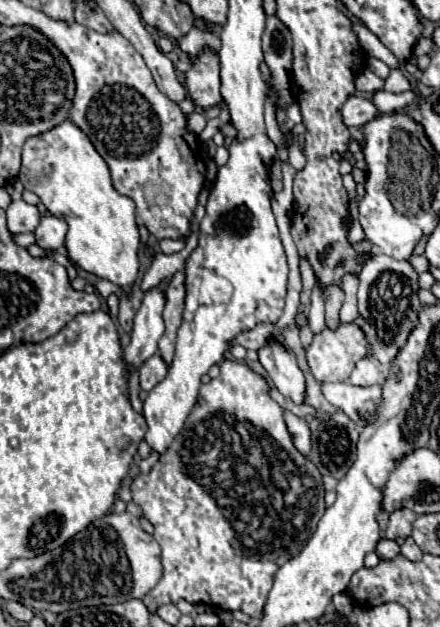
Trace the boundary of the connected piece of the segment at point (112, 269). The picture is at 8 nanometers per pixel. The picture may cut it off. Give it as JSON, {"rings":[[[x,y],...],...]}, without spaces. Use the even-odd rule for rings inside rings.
{"rings":[[[66,119],[48,133],[30,137],[24,143],[18,177],[24,189],[36,193],[54,217],[68,223],[68,257],[84,271],[108,279],[130,293],[138,275],[140,235],[136,227],[136,205],[130,197],[120,195],[112,187],[110,169],[88,135],[74,125],[74,121]]]}

